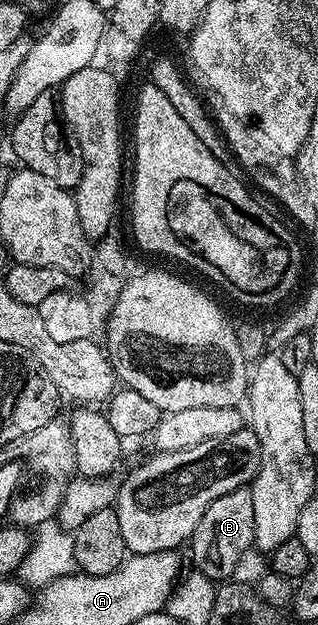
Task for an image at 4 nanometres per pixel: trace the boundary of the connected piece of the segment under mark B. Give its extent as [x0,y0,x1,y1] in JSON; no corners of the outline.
[188,486,254,580]

